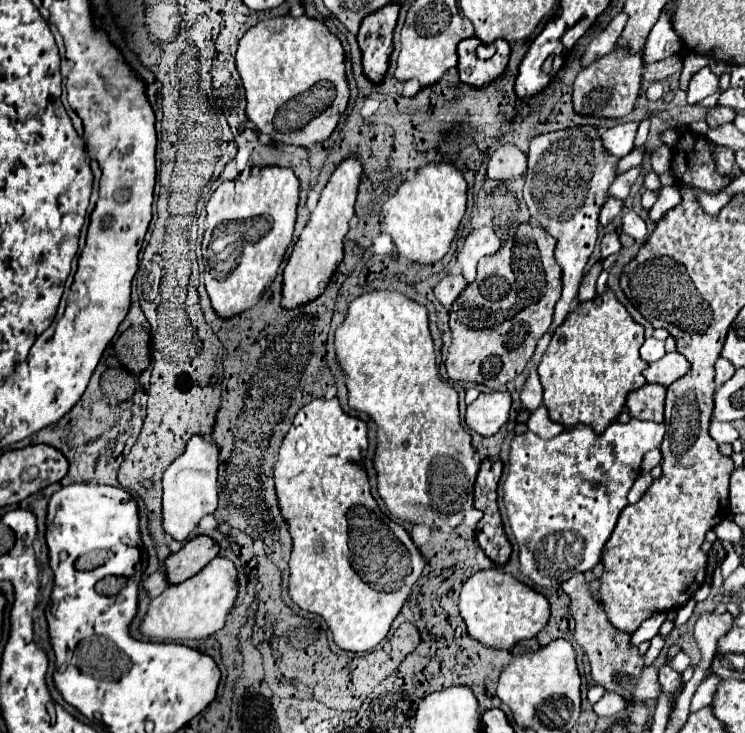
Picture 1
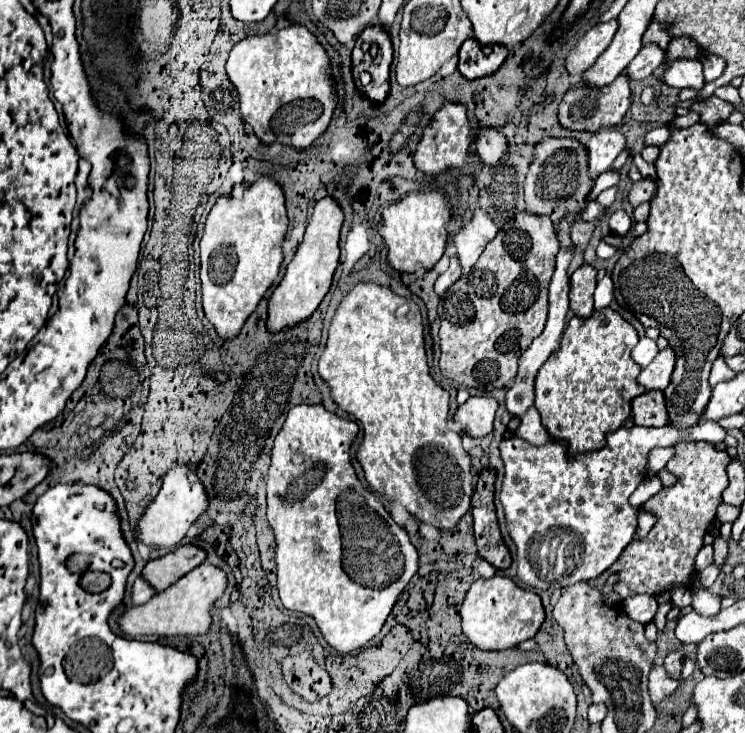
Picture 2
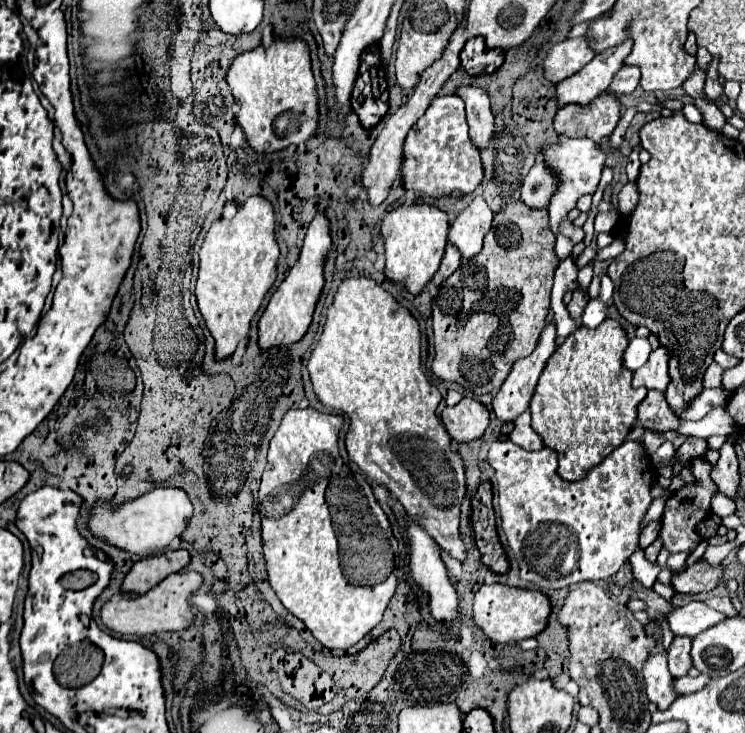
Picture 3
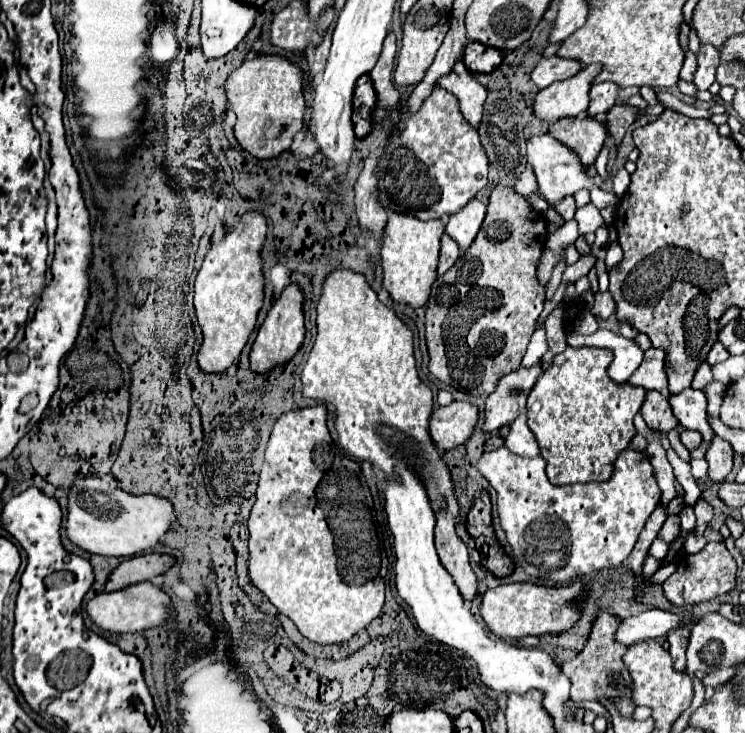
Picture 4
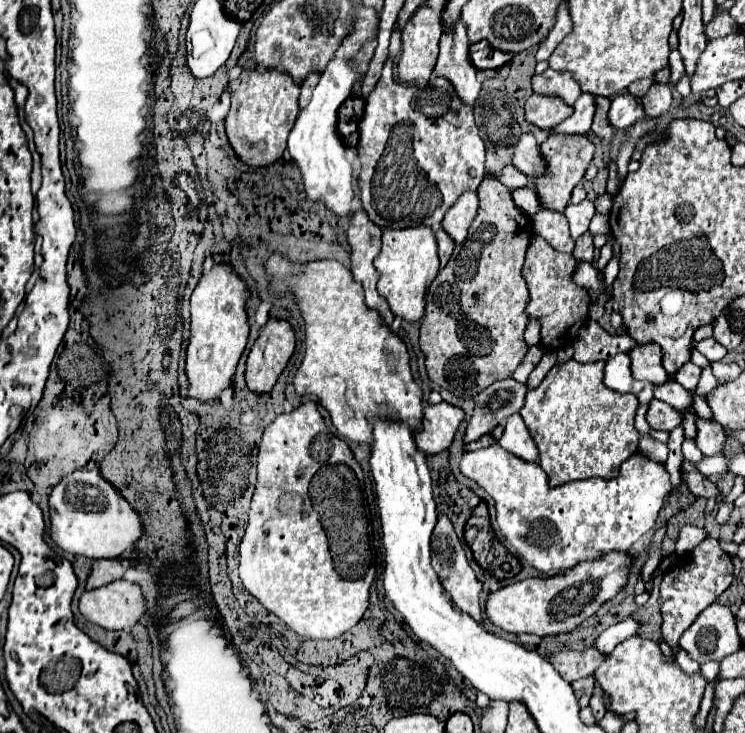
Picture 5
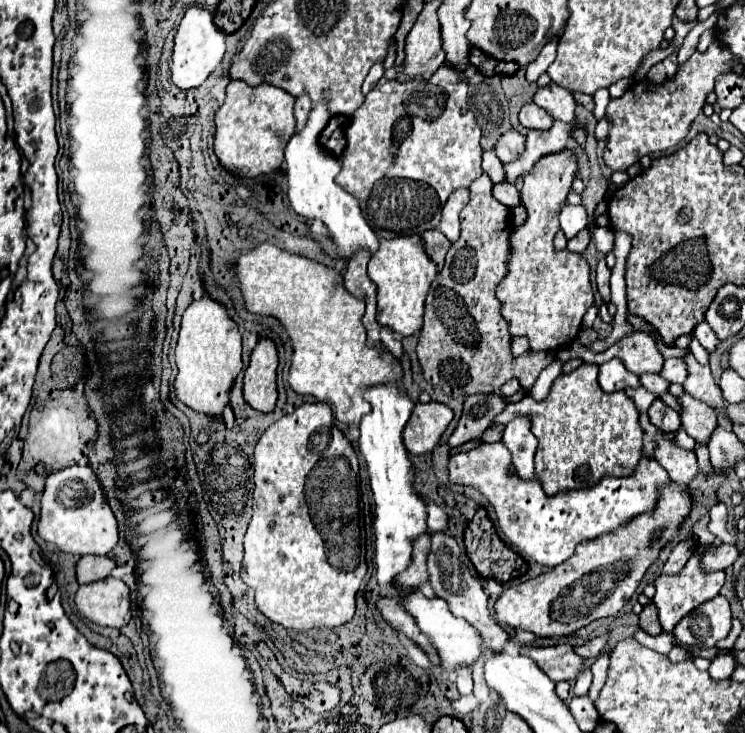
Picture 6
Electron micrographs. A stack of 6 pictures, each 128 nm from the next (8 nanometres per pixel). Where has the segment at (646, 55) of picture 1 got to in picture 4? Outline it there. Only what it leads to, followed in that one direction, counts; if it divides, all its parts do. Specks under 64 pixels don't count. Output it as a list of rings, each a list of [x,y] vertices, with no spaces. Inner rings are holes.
[[[610,82],[594,84],[590,88],[590,106],[586,110],[586,116],[588,118],[598,118],[600,114],[606,114],[616,104],[618,90],[620,90],[620,86],[610,84]]]

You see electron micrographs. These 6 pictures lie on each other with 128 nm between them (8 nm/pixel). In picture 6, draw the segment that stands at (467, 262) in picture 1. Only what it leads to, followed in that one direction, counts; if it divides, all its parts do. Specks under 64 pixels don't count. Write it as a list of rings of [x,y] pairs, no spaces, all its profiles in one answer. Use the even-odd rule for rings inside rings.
[[[458,188],[456,192],[452,192],[452,196],[442,208],[442,220],[438,224],[438,230],[450,242],[456,242],[460,238],[460,212],[466,204],[468,204],[468,188]]]

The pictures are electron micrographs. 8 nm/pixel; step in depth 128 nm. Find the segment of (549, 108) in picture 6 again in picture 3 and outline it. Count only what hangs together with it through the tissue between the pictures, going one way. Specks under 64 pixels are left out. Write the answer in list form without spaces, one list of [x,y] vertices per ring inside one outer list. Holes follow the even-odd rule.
[[[584,36],[558,42],[548,50],[548,56],[544,60],[544,78],[558,84],[560,80],[584,68],[592,58],[594,52],[590,50],[588,40]]]

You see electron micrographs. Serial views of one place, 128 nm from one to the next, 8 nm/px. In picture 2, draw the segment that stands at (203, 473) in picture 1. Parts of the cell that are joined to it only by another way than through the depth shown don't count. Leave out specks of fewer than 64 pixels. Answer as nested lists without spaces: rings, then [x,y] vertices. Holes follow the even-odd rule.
[[[176,466],[164,476],[164,484],[138,520],[138,530],[134,536],[148,548],[172,548],[186,536],[188,528],[198,520],[206,506],[208,494],[196,476],[196,470],[188,466]]]

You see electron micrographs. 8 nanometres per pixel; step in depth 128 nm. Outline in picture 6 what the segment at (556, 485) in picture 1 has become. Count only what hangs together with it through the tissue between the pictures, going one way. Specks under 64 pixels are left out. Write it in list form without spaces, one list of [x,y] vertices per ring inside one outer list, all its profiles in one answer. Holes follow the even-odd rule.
[[[502,442],[480,444],[470,452],[458,452],[450,456],[448,462],[448,480],[452,484],[474,486],[480,490],[488,502],[494,506],[498,514],[498,522],[508,542],[522,554],[532,556],[536,562],[544,566],[558,566],[568,560],[576,546],[582,540],[592,540],[596,536],[608,534],[622,524],[630,522],[642,512],[648,512],[656,506],[658,484],[666,484],[670,480],[668,472],[652,458],[642,458],[636,474],[626,478],[606,476],[600,484],[586,490],[566,490],[556,496],[546,496],[540,488],[538,480],[524,482],[518,476],[508,474],[508,466],[512,464],[510,452]]]

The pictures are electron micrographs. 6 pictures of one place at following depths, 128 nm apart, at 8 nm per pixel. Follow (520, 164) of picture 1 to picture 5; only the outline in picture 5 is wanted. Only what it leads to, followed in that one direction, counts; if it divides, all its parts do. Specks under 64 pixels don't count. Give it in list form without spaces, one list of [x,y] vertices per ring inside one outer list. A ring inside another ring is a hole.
[[[458,20],[452,30],[448,30],[442,22],[440,56],[434,68],[434,76],[448,78],[454,84],[460,98],[472,106],[480,92],[480,82],[476,78],[476,68],[472,68],[468,48],[470,40],[466,36],[464,22]]]

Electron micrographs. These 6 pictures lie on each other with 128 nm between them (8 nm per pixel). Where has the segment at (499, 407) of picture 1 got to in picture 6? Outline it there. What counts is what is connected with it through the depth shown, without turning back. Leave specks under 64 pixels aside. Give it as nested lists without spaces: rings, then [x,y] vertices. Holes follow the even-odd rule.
[[[440,402],[416,404],[408,424],[404,426],[404,446],[410,454],[432,452],[442,432],[450,424],[454,412]]]

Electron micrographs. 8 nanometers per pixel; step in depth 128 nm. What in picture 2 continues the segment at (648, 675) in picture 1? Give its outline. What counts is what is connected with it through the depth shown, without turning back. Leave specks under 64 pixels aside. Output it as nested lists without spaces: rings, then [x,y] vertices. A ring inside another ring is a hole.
[[[654,666],[652,672],[650,672],[650,698],[652,698],[652,704],[660,704],[664,698],[668,698],[670,694],[674,694],[678,688],[680,688],[682,680],[674,680],[666,674],[664,666]]]

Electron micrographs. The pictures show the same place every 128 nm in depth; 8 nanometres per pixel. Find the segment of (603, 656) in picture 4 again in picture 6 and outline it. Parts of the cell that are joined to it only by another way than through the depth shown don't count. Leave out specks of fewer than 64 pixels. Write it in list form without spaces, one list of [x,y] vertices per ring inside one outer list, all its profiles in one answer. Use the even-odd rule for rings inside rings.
[[[570,644],[540,648],[522,646],[520,654],[536,660],[540,670],[554,682],[572,680],[584,668],[584,660],[580,660],[580,656],[574,656],[574,649]]]

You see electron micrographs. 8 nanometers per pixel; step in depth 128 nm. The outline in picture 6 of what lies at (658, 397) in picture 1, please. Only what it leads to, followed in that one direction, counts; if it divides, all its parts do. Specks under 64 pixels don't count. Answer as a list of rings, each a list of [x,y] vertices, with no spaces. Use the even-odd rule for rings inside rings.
[[[658,398],[648,408],[648,416],[650,416],[650,422],[662,432],[676,432],[680,428],[680,414]]]

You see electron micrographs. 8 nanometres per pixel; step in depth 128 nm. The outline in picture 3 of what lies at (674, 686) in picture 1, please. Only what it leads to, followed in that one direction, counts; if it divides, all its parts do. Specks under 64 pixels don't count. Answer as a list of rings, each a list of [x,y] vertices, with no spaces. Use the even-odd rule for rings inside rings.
[[[674,638],[670,650],[668,650],[668,668],[670,674],[674,678],[680,678],[684,674],[688,674],[688,670],[692,668],[692,660],[690,660],[690,638]]]

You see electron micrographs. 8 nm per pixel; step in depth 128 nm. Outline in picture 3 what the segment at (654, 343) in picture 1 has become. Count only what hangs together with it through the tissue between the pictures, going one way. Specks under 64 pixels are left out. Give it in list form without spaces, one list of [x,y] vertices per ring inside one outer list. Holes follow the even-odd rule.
[[[630,338],[628,342],[628,348],[624,350],[624,358],[622,358],[622,364],[626,368],[640,368],[646,364],[648,360],[648,354],[650,354],[650,342],[648,338]]]

